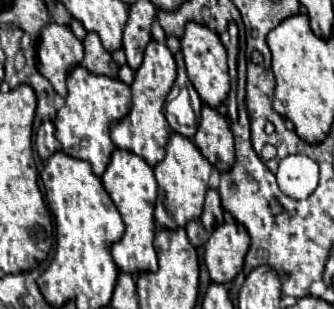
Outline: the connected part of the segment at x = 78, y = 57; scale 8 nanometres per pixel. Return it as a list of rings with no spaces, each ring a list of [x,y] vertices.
[[[50,23],[42,29],[38,45],[38,71],[52,83],[60,97],[66,97],[66,69],[78,65],[84,57],[82,43],[70,27]]]

